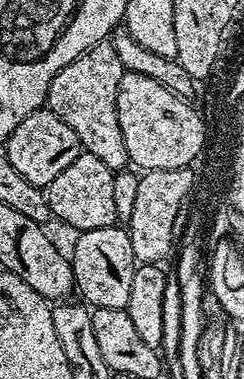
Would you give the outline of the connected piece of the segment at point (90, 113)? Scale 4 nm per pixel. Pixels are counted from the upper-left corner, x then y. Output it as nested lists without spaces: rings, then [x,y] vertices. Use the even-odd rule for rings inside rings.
[[[111,40],[99,41],[54,75],[46,102],[48,110],[78,135],[81,150],[102,159],[113,171],[127,169],[130,165],[126,139],[122,139],[122,127],[118,127],[118,83],[122,83],[125,72]]]

